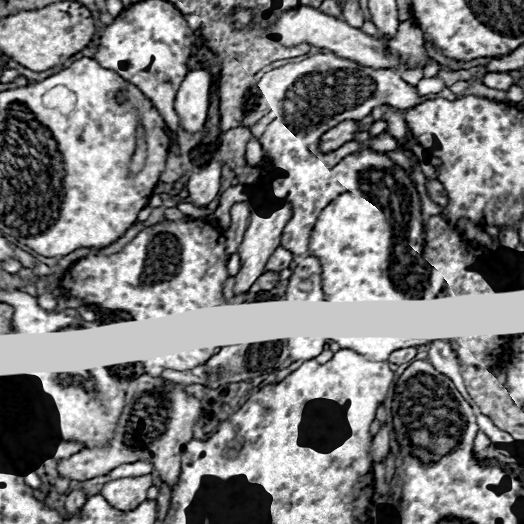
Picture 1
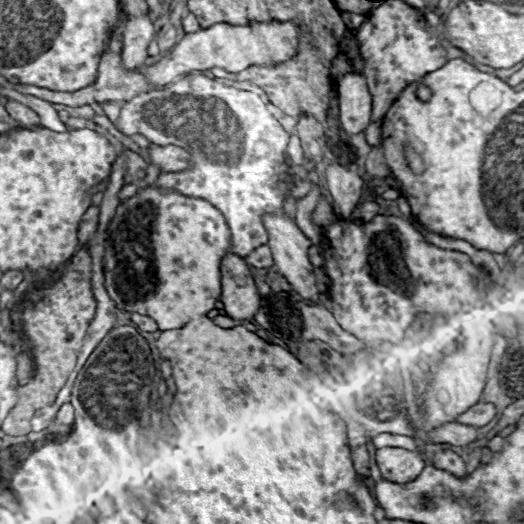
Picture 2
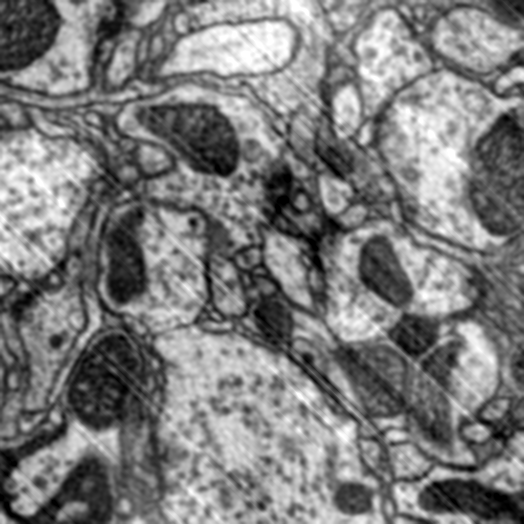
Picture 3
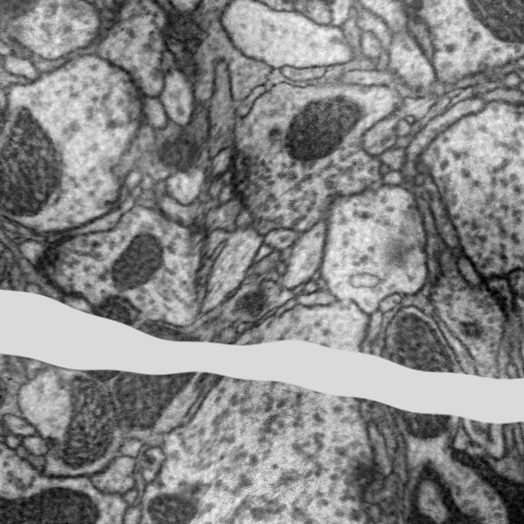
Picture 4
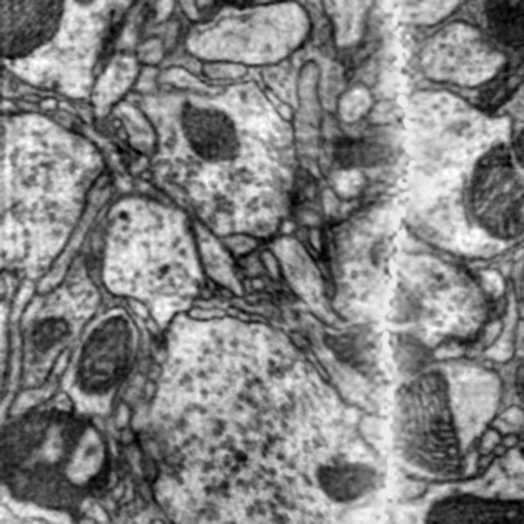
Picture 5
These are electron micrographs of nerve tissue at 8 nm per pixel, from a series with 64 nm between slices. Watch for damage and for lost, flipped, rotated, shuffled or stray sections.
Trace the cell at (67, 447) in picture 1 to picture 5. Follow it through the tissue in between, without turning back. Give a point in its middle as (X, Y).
(512, 421)

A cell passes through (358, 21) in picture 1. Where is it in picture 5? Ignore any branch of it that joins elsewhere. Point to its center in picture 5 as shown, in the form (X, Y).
(151, 51)

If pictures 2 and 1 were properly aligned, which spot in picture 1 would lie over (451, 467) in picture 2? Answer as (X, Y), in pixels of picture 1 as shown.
(76, 499)

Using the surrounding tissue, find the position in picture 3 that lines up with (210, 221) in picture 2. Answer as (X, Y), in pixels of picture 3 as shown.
(200, 225)

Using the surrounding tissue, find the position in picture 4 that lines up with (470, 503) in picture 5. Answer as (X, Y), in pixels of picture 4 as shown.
(50, 499)

